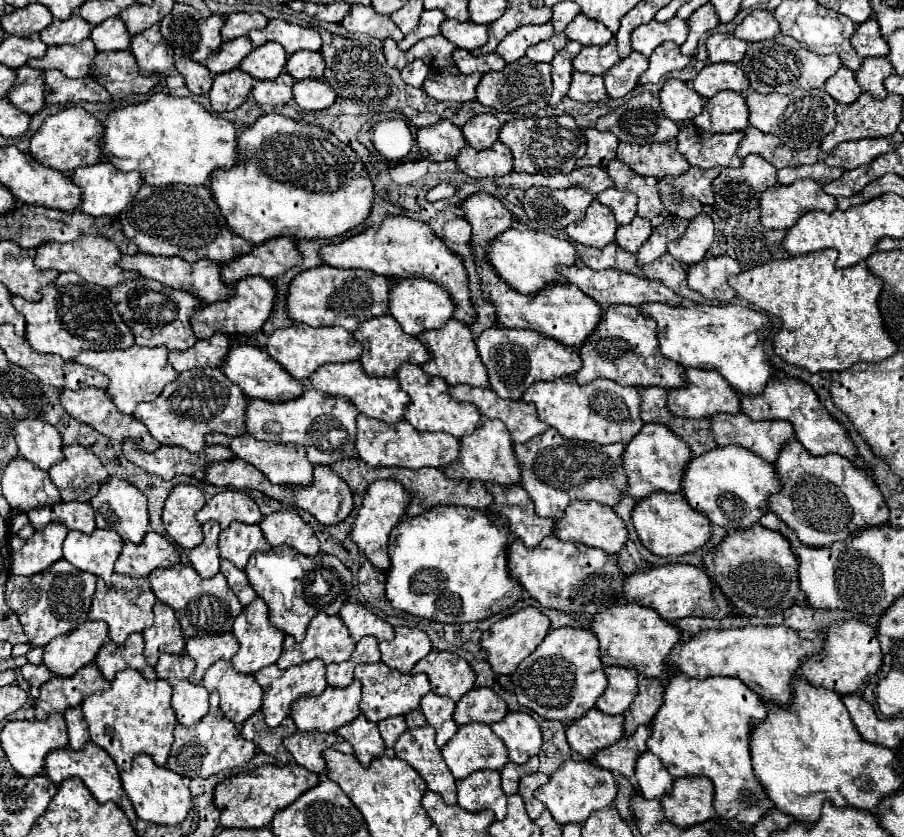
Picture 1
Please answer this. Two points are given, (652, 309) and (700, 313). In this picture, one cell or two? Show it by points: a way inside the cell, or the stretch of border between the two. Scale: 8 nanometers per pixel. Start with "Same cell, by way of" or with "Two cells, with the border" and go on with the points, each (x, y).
Same cell, by way of (676, 313)

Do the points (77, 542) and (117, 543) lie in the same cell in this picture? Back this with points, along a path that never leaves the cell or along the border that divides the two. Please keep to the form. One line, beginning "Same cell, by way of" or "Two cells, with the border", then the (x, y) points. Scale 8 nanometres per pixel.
Same cell, by way of (97, 550)

